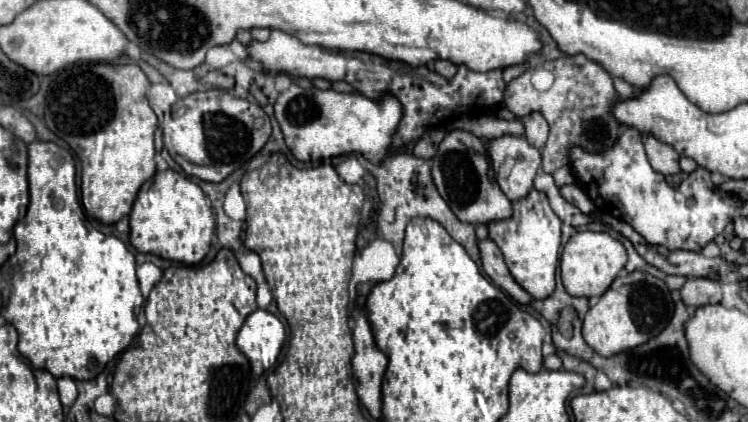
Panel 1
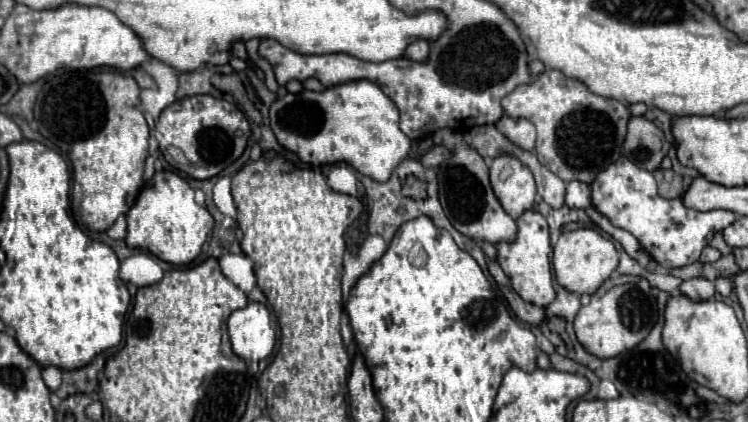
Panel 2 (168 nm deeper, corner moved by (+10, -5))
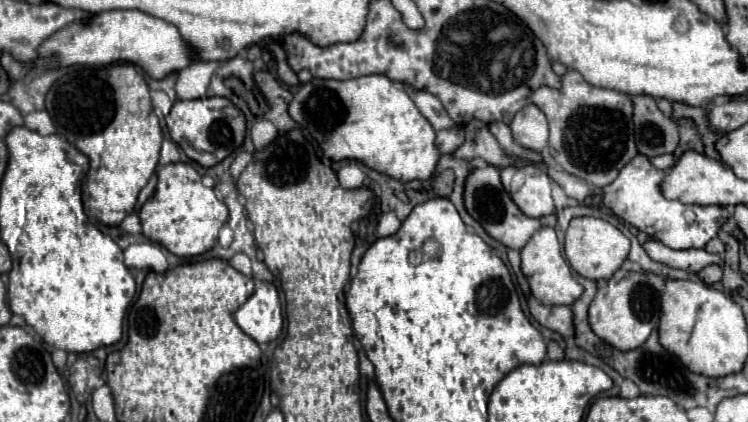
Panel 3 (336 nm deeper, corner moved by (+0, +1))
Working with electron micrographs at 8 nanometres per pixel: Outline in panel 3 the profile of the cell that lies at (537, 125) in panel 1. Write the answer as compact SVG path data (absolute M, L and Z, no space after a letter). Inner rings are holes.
M528 103L516 113L516 117L510 123L510 129L518 145L540 151L548 145L548 121L544 113L532 103Z

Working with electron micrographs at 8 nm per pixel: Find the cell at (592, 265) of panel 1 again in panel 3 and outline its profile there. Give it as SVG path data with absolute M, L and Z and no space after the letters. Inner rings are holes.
M576 217L570 221L564 241L564 253L568 263L578 275L592 281L610 279L614 271L618 271L620 265L626 261L628 251L630 251L630 241L608 221L598 217Z

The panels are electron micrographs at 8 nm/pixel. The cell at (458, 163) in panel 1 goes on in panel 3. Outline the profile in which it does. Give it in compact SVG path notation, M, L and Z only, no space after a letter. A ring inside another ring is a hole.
M494 165L472 167L470 173L468 173L468 177L466 177L466 181L464 181L464 195L462 197L464 197L466 211L484 227L484 231L492 239L504 243L510 249L522 249L528 243L528 239L532 237L532 233L542 227L538 219L524 215L516 207L516 203L510 199L510 195L502 187L500 173L496 171Z

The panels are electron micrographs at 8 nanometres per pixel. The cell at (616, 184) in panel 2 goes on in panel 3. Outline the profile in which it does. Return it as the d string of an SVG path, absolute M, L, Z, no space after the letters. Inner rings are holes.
M636 155L624 169L618 173L618 177L602 189L602 203L612 209L614 215L624 219L626 223L634 225L638 231L648 233L652 239L664 243L666 247L674 251L686 251L686 249L704 249L710 239L718 235L718 229L730 219L730 213L724 207L700 207L694 205L696 211L696 223L686 225L684 223L684 209L686 205L680 201L670 201L662 195L662 181L666 177L666 171L658 171L648 157Z

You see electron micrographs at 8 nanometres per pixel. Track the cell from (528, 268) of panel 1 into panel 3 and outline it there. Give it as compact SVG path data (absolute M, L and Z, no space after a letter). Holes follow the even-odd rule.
M544 225L542 229L538 229L532 239L526 243L526 247L520 251L522 257L522 273L530 283L532 295L544 303L544 305L572 305L580 293L582 293L582 285L572 277L570 273L570 265L566 263L566 259L562 257L562 249L556 237L556 231L548 225Z

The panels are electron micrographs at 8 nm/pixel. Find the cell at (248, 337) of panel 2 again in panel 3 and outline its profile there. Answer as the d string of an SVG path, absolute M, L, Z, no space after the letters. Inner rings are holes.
M260 283L254 295L236 311L234 319L256 343L276 341L282 333L284 319L276 287L272 283Z

